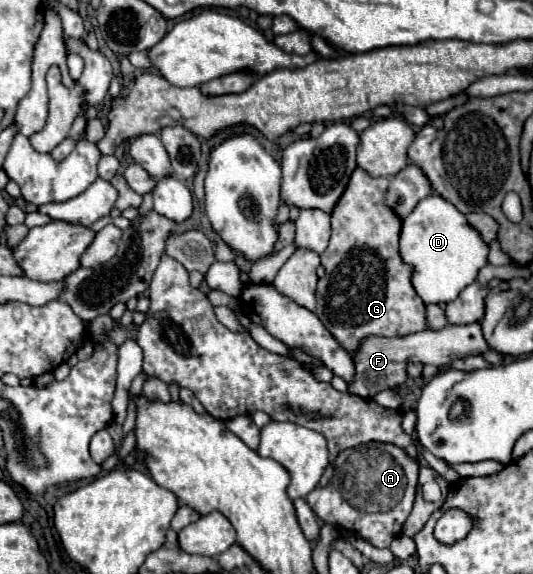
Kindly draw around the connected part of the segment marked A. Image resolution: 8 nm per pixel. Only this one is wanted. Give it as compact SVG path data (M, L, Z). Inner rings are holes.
M366 443L346 449L336 457L336 481L340 485L338 489L326 485L308 493L306 501L312 511L322 519L322 523L354 531L374 547L390 547L390 543L402 533L402 525L412 511L418 463L394 445Z

